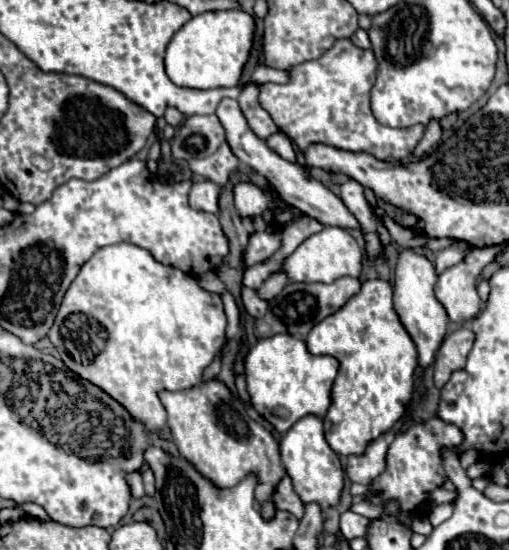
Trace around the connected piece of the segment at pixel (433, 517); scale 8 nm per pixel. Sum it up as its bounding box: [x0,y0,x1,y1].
[429,504,453,528]

